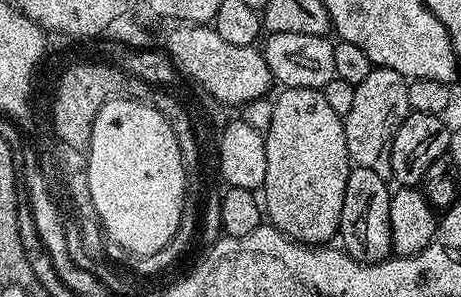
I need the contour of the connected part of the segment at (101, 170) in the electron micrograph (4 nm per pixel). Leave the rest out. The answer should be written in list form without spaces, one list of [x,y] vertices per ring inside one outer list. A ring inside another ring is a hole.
[[[123,95],[117,96],[105,102],[97,112],[88,149],[89,194],[92,195],[93,207],[106,240],[111,240],[119,249],[128,249],[134,253],[152,253],[165,240],[173,238],[173,225],[179,221],[179,214],[183,211],[179,208],[181,186],[189,180],[189,173],[183,169],[177,136],[169,127],[165,116],[159,114],[150,103],[128,99]]]

